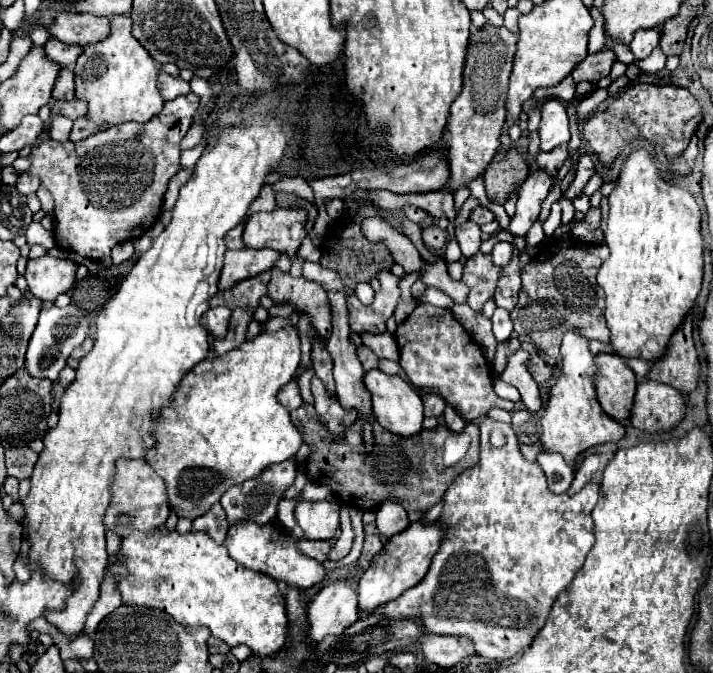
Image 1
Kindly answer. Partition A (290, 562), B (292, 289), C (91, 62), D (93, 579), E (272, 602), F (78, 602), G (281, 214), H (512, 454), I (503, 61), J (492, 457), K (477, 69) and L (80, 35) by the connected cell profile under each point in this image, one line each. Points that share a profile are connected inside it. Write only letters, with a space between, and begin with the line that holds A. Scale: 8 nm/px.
A
B
C
D F
E
G
H J
I K
L

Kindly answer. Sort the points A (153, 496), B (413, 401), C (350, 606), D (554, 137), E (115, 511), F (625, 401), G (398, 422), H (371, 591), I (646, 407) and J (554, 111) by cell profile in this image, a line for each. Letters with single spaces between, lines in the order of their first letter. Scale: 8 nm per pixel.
A E
B G
C
D J
F
H
I

